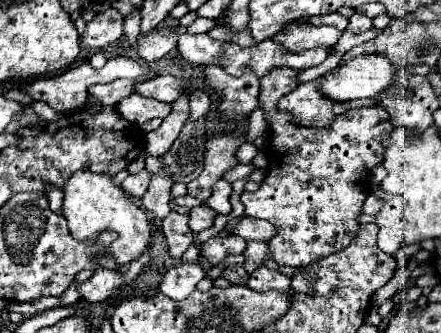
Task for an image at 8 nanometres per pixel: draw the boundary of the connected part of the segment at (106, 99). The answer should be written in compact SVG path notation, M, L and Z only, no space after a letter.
M118 79L114 83L106 83L106 85L92 85L88 89L88 95L92 99L96 99L100 105L116 105L122 97L128 97L134 89L136 81L130 79Z

